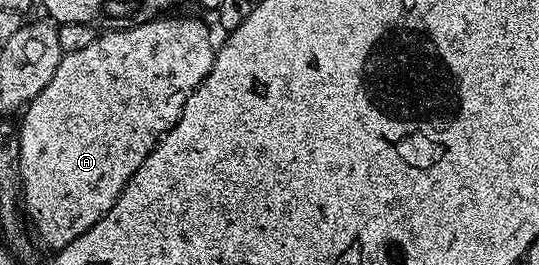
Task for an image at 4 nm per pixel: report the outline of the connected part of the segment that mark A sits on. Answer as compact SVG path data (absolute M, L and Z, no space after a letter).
M155 17L147 23L135 23L133 27L107 30L107 35L99 34L84 49L63 54L56 73L53 74L48 85L41 89L39 95L27 103L21 112L22 128L19 126L16 131L20 207L36 239L36 234L38 234L39 241L44 246L50 247L49 249L66 247L72 241L76 241L76 237L80 237L85 231L92 229L92 225L96 225L96 221L100 221L100 217L104 217L104 213L108 213L108 209L112 209L112 205L120 197L124 185L128 185L128 181L134 176L136 169L140 169L140 165L144 165L144 157L148 157L148 153L152 153L154 146L174 128L184 109L184 101L188 101L188 97L192 97L192 93L200 85L200 81L204 81L204 77L208 77L216 54L216 39L214 43L209 29L198 19L166 18L170 17Z

